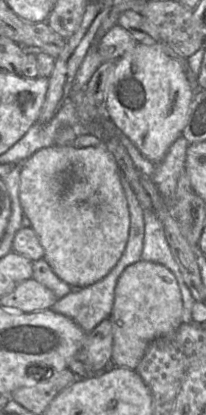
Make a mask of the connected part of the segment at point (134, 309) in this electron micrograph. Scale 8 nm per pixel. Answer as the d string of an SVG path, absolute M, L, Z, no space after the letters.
M140 260L120 275L110 316L112 324L111 364L136 369L148 345L174 332L182 323L182 294L175 275L164 265Z

